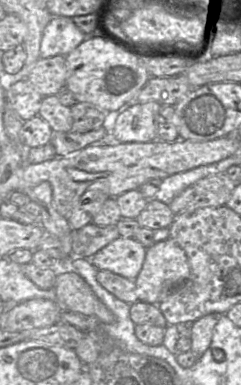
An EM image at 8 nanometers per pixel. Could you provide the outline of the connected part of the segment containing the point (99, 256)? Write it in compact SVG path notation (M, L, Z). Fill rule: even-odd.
M118 237L90 258L98 270L135 279L142 269L147 248L135 238Z

